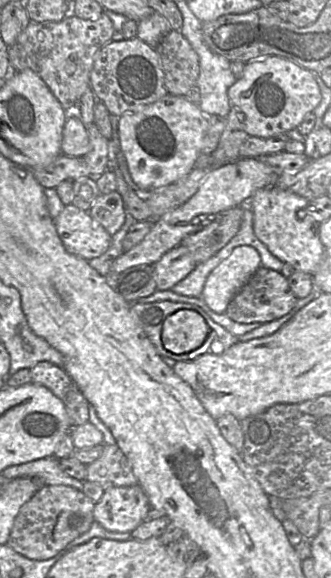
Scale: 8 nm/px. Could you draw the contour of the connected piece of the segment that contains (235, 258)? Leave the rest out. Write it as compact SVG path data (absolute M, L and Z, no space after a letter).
M235 247L208 275L202 292L204 302L212 311L225 313L234 295L260 266L260 254L254 247Z

